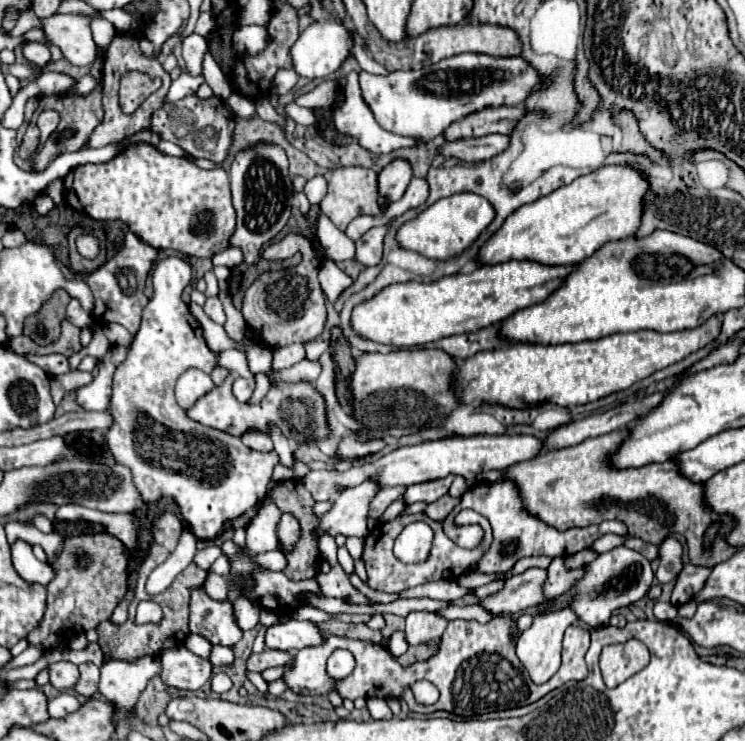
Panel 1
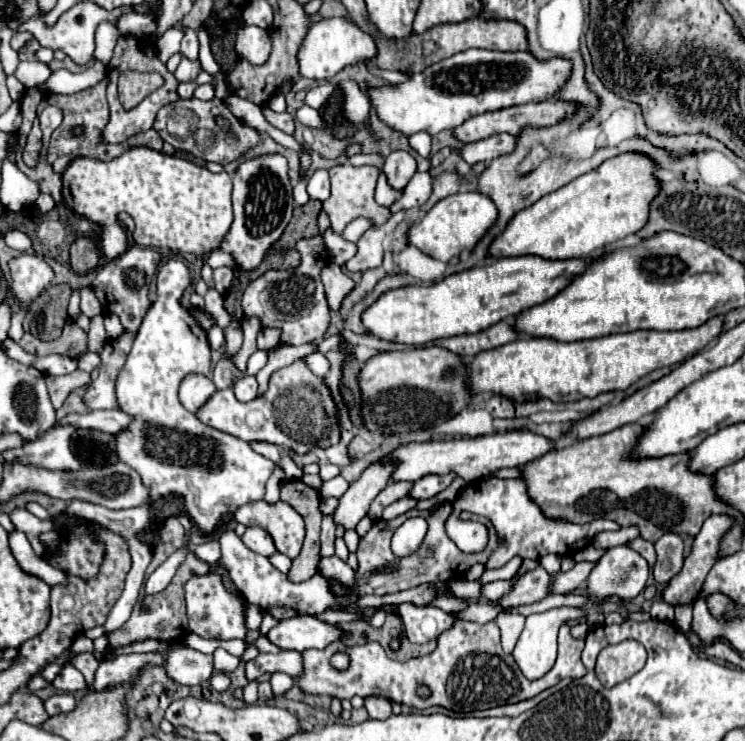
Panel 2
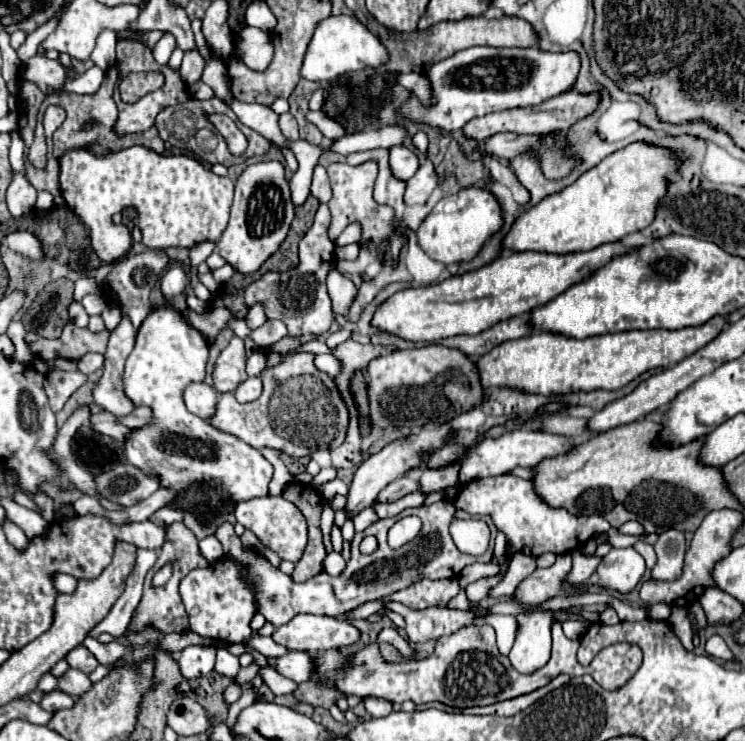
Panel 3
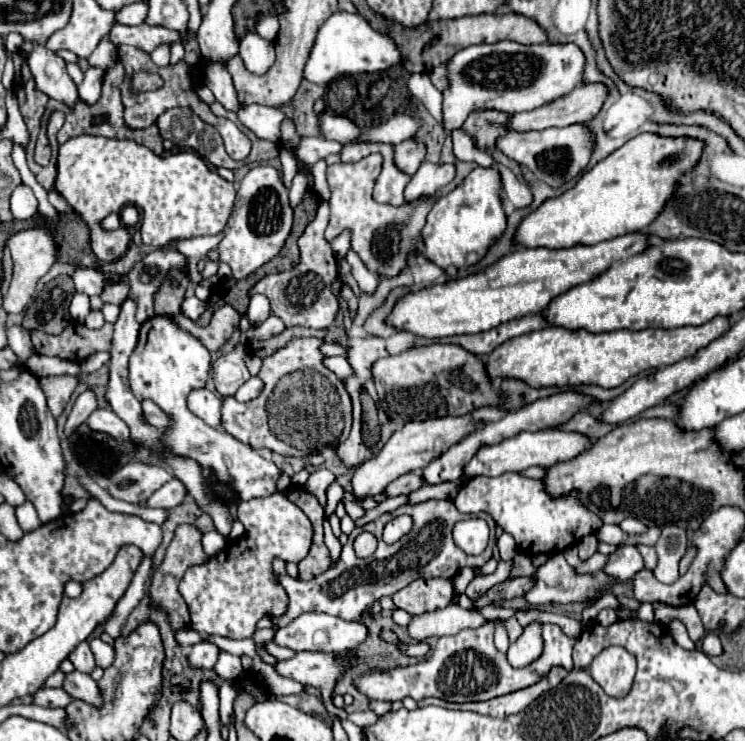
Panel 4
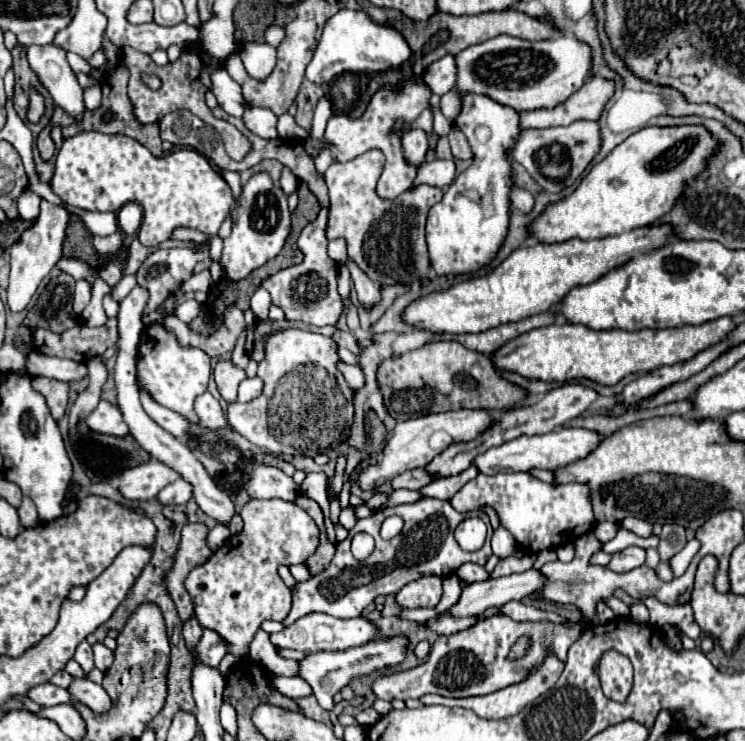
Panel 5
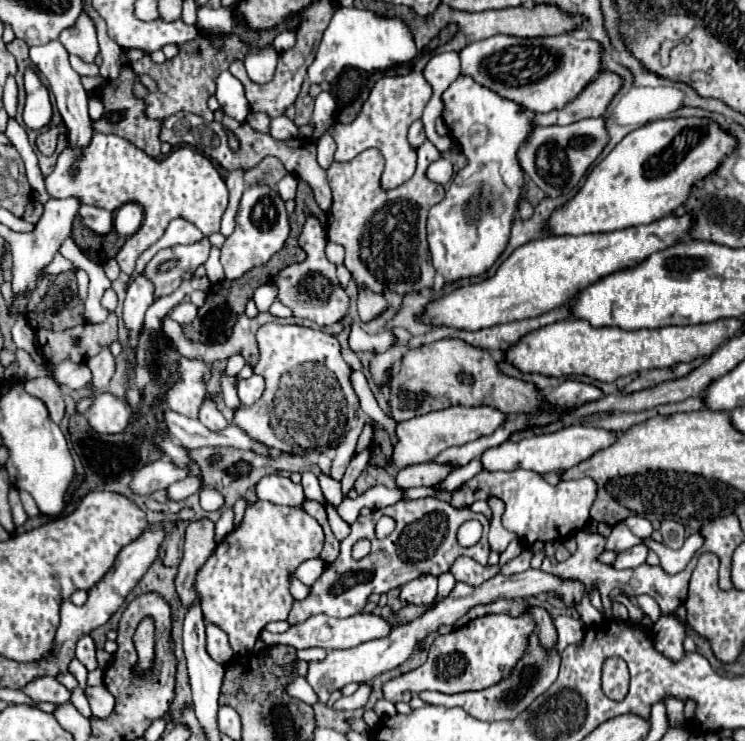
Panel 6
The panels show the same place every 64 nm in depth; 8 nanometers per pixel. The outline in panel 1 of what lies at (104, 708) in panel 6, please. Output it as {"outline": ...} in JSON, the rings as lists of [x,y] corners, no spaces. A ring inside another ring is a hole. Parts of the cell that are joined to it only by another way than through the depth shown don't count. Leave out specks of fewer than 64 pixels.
{"outline":[[[58,662],[50,666],[50,684],[58,690],[70,690],[78,684],[80,672],[70,662]]]}

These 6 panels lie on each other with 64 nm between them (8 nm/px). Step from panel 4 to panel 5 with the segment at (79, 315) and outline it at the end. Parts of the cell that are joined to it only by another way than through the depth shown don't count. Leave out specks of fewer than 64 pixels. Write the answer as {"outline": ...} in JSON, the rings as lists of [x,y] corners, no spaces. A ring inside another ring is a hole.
{"outline":[[[80,278],[74,290],[74,312],[80,314],[88,302],[90,302],[90,284],[86,278]]]}

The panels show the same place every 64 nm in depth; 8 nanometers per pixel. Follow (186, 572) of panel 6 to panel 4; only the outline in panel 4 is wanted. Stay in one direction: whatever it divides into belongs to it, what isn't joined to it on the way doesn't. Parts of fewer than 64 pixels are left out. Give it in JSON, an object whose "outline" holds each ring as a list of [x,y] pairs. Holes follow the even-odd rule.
{"outline":[[[182,524],[176,528],[176,536],[172,540],[172,544],[168,546],[168,552],[166,552],[166,558],[162,562],[162,566],[154,572],[152,576],[152,586],[150,586],[150,596],[156,604],[160,604],[168,616],[170,616],[170,622],[174,626],[174,630],[182,630],[182,628],[188,628],[190,626],[190,610],[188,610],[188,604],[184,602],[180,590],[178,590],[178,584],[184,576],[184,572],[190,568],[190,566],[196,566],[196,564],[204,564],[208,560],[204,548],[202,548],[202,532],[192,526],[192,524]]]}

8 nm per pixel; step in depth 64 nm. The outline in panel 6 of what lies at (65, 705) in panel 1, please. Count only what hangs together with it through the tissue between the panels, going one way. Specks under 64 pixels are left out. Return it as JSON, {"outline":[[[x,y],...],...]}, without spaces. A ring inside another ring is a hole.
{"outline":[[[40,676],[28,682],[22,688],[22,692],[34,702],[54,702],[54,704],[70,702],[70,692],[54,676]]]}

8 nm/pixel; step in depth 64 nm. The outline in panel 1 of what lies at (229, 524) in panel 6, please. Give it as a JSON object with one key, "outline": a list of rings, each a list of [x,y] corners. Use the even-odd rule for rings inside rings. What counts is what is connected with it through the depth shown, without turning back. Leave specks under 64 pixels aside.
{"outline":[[[210,544],[210,546],[206,546],[206,548],[202,548],[202,550],[198,550],[198,552],[196,552],[194,562],[196,562],[200,568],[208,570],[208,568],[210,568],[210,564],[212,564],[220,554],[222,554],[222,550],[220,550],[218,546]]]}

